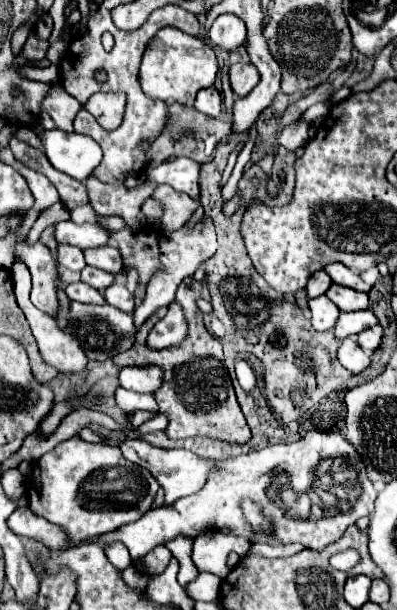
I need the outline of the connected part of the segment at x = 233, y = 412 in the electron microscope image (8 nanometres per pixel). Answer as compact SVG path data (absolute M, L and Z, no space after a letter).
M194 277L182 279L182 283L178 285L178 291L176 291L176 301L184 307L188 327L190 327L188 339L182 345L170 347L164 351L152 351L146 347L148 331L154 327L156 320L161 320L167 314L167 307L162 307L138 329L136 343L128 351L116 355L112 361L120 369L122 367L148 367L148 365L156 365L162 369L162 373L164 373L162 385L152 395L158 401L158 411L168 417L168 427L164 429L164 433L170 439L210 437L210 439L220 439L226 443L244 445L250 441L252 433L250 433L250 427L244 419L244 413L236 401L236 393L234 393L228 369L224 365L222 345L206 329L204 319L202 319L204 313L196 305L198 299L210 301L208 287L200 281L196 281Z

